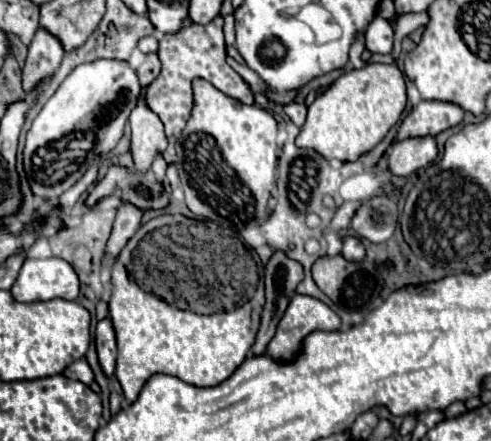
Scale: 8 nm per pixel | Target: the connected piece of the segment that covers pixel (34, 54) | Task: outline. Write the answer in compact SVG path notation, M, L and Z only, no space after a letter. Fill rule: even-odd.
M39 29L29 45L29 55L23 67L23 89L31 93L31 89L51 79L59 69L63 55L65 51L59 39L55 39L45 29Z

